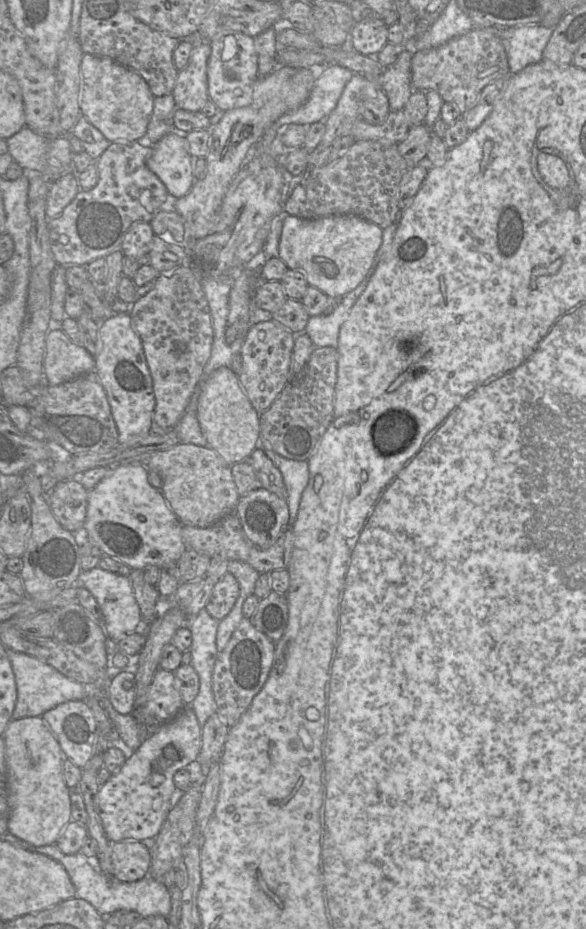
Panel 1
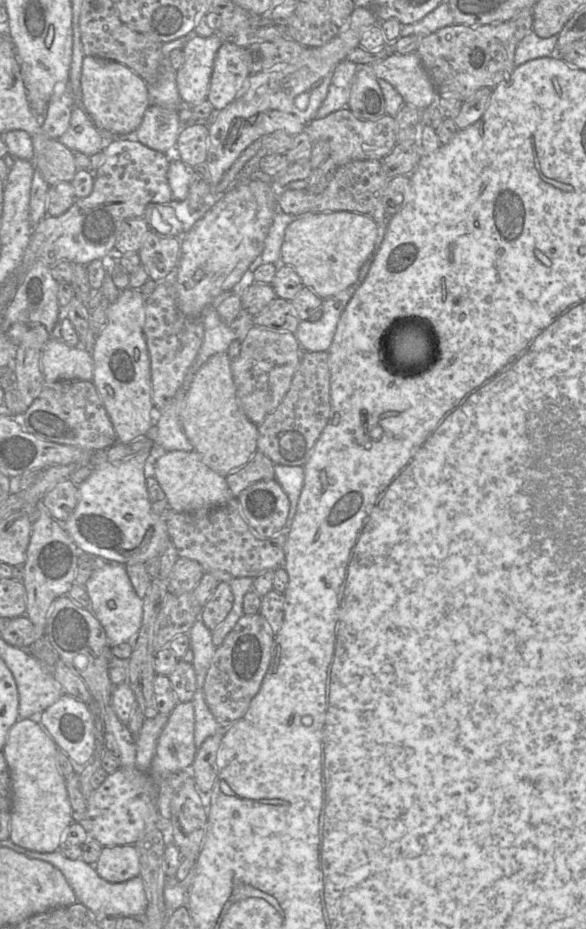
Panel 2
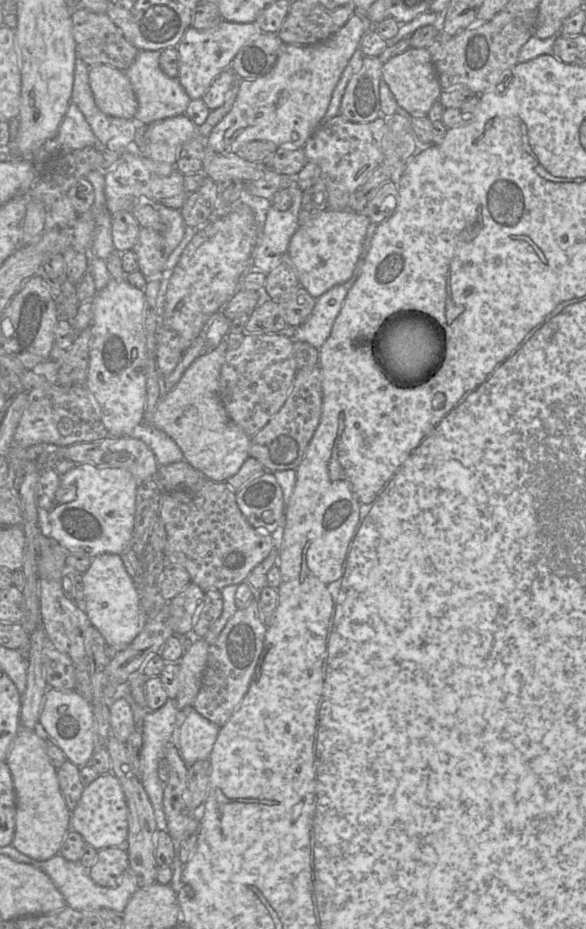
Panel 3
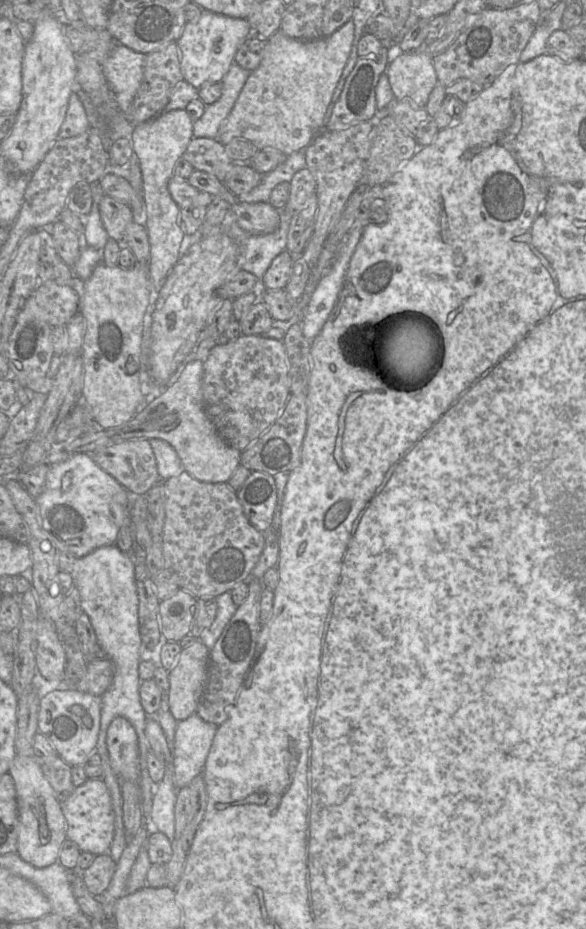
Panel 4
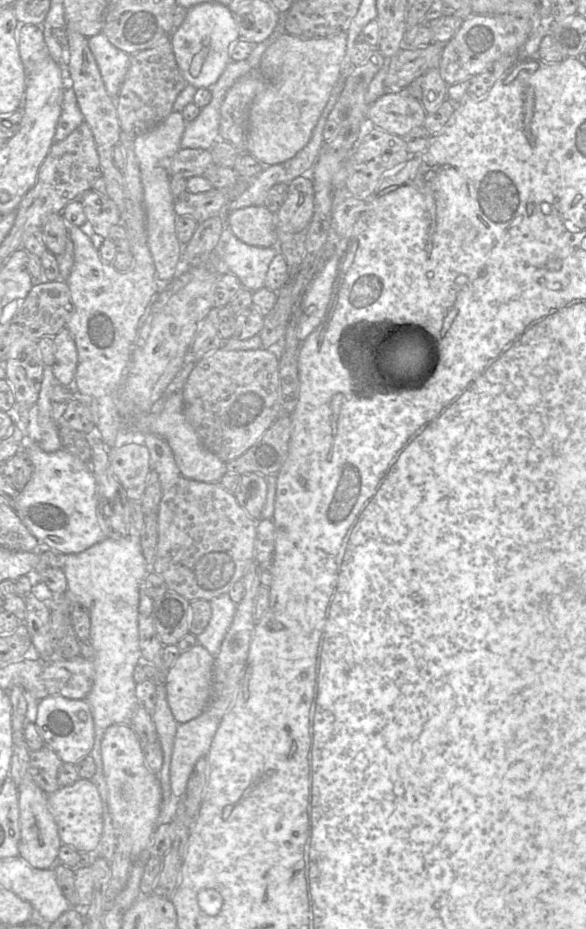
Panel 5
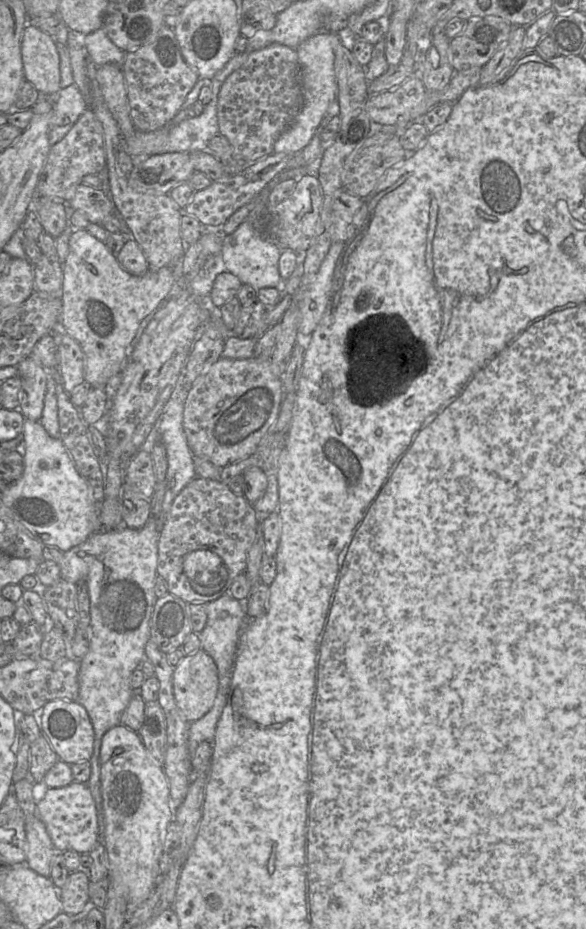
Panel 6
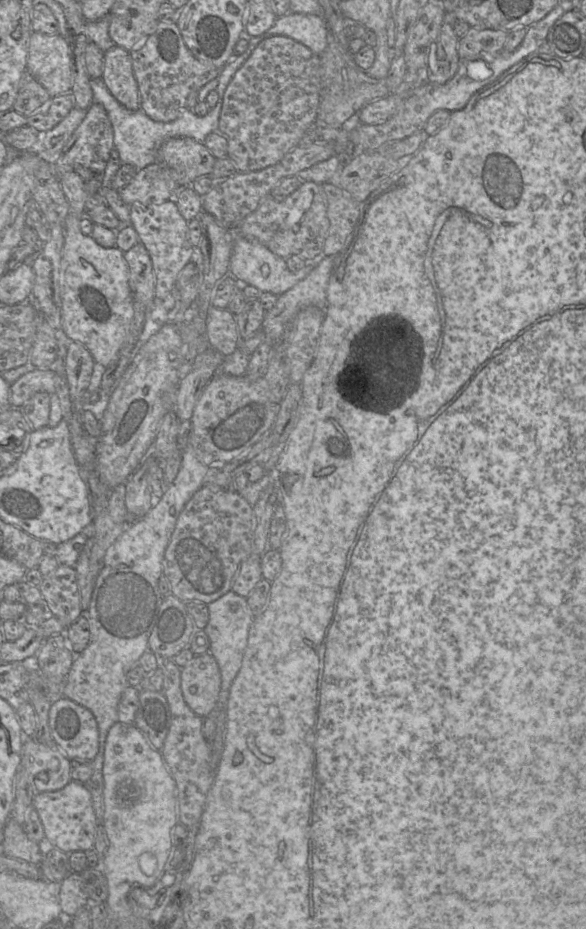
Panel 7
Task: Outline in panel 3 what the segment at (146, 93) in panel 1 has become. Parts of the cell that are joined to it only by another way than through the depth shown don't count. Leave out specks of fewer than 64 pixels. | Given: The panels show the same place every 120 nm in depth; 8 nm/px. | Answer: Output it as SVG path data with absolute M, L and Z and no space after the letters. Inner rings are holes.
M109 65L89 68L89 83L97 107L106 115L134 119L138 101L125 72Z

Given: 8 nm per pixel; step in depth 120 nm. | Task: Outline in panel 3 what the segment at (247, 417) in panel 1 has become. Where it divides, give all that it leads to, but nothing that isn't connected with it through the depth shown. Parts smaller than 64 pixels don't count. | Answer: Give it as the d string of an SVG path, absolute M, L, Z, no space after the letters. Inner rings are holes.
M222 339L215 349L195 359L174 388L161 398L151 418L152 426L165 432L176 442L183 453L184 460L201 471L206 478L215 482L225 482L239 471L249 457L252 438L229 418L220 400L219 377L228 350L226 339Z

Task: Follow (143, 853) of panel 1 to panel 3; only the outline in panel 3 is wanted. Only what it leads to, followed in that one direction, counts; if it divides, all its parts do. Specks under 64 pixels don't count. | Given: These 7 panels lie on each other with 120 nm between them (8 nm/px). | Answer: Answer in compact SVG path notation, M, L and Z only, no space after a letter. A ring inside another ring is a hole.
M108 847L98 850L96 861L89 869L89 874L99 886L116 887L129 867L129 857L125 848Z

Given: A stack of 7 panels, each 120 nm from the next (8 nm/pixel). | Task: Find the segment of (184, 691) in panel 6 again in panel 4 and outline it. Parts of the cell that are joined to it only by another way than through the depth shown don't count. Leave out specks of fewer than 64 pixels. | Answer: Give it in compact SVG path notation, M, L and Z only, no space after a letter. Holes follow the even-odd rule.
M196 639L190 646L181 650L175 665L169 670L169 707L173 717L179 722L196 713L199 699L207 679L210 650Z

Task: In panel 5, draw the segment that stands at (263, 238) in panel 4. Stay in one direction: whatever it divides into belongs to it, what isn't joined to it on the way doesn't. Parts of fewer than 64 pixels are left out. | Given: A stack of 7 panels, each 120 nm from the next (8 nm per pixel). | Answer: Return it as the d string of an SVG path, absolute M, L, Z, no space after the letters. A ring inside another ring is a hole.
M226 221L213 253L224 263L226 270L235 274L243 287L256 291L266 287L271 261L281 253L281 243L270 247L249 245L238 239Z

